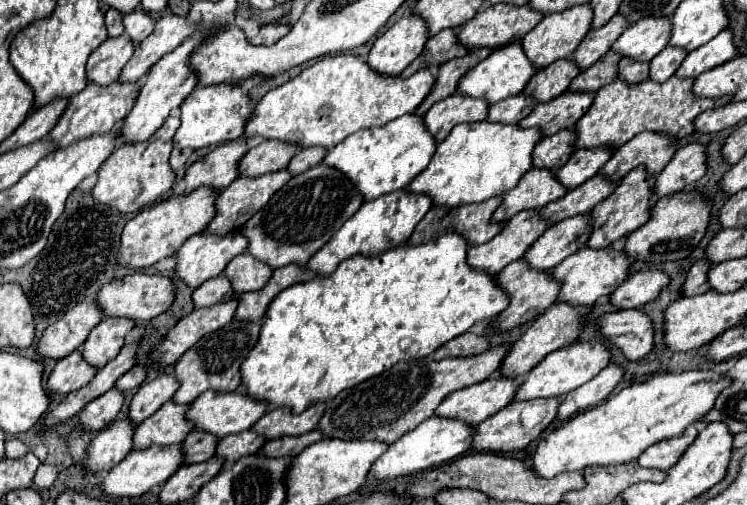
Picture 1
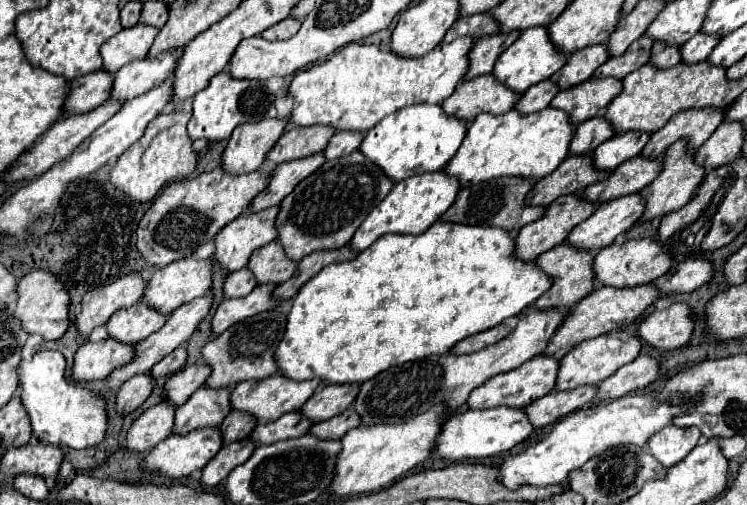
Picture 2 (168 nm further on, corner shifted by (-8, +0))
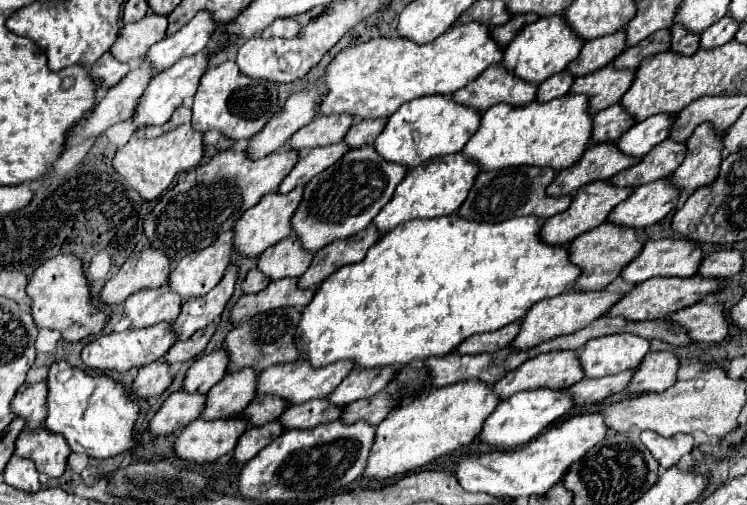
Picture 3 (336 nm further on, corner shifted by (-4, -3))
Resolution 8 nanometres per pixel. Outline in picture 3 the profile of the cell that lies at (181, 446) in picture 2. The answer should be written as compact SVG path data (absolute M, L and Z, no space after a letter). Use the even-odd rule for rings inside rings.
M244 416L206 422L202 418L190 422L174 442L176 458L190 464L214 462L234 450L236 438L248 428Z

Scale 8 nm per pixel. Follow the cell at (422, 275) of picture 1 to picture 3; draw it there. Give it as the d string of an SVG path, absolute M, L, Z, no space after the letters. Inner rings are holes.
M450 214L444 218L432 218L432 222L404 222L404 226L396 226L396 230L390 230L374 246L370 246L370 250L366 252L366 258L362 262L338 268L336 274L332 274L330 278L326 278L324 282L320 282L316 286L314 298L302 310L302 318L300 318L300 326L298 326L300 358L306 360L312 368L322 368L322 366L328 366L338 360L354 362L356 370L382 368L382 366L406 366L412 362L424 362L432 356L446 356L462 340L466 340L472 334L494 332L510 322L524 318L524 314L528 312L528 308L532 304L562 294L580 276L580 268L570 264L566 248L544 244L538 238L538 232L540 232L538 218L512 218L512 220L500 222L500 224L478 224L478 222L464 222L462 218L456 218L456 214Z

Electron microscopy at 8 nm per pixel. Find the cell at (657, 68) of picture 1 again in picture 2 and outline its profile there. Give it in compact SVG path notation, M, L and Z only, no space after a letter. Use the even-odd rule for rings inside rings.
M694 35L690 41L682 45L682 61L684 63L698 63L706 61L712 49L718 45L718 39L710 39L710 35Z

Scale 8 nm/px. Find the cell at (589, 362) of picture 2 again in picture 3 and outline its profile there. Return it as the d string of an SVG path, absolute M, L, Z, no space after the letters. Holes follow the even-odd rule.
M612 334L586 342L578 352L578 360L584 378L600 378L636 368L648 350L650 342L642 336Z

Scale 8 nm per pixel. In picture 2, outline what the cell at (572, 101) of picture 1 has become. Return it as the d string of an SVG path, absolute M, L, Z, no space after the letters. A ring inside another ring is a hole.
M592 77L576 87L560 91L550 107L558 107L562 111L568 111L572 117L572 123L578 125L586 119L592 119L594 115L604 111L604 107L620 93L620 79L614 77Z

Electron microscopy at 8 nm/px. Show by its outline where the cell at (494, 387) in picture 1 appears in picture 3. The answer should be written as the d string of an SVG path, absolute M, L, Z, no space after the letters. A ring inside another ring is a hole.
M548 352L538 354L518 366L516 370L508 372L502 380L492 384L492 392L500 400L508 400L512 394L524 390L564 390L572 384L582 380L580 366L576 362L576 352Z

